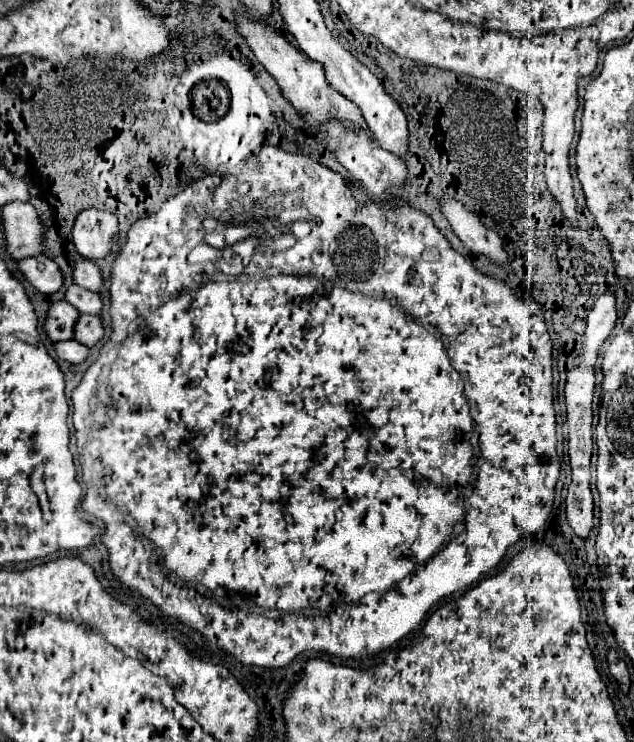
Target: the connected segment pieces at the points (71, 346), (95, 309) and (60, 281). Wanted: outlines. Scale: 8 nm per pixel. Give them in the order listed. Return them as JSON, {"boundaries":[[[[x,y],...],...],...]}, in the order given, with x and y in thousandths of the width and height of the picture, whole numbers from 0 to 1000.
{"boundaries":[[[[117,457],[114,460],[95,460],[85,468],[88,468],[88,476],[91,476],[95,484],[101,484],[107,489],[117,489],[117,492],[132,489],[139,484],[139,478],[142,478],[142,470],[136,465],[129,465],[129,462],[117,460]]],[[[123,384],[107,387],[104,406],[114,408],[126,422],[142,422],[142,425],[158,425],[158,419],[164,414],[155,395],[145,395],[145,392],[139,392],[132,387],[123,387]]],[[[73,344],[44,346],[44,349],[32,352],[28,360],[63,395],[82,398],[82,395],[95,392],[101,384],[101,371],[98,371],[95,360]]]]}

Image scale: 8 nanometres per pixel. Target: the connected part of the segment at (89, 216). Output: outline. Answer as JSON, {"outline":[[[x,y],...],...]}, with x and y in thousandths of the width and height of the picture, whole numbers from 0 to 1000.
{"outline":[[[132,282],[114,311],[120,338],[136,349],[164,349],[186,325],[186,295],[174,284]]]}

